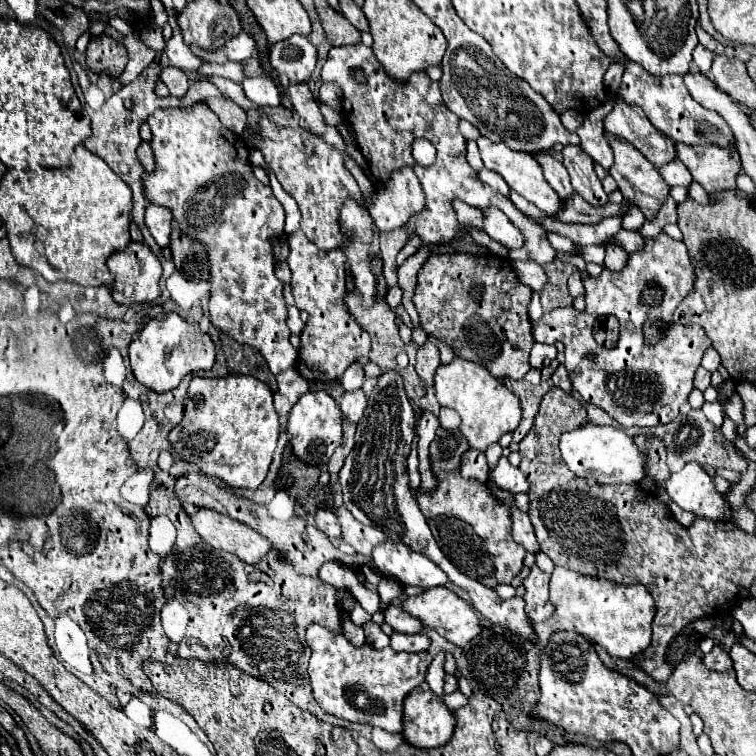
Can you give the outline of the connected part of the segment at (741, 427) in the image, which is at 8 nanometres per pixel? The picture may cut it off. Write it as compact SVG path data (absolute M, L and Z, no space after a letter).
M733 395L733 397L727 401L725 413L729 415L731 421L737 423L737 431L739 431L739 435L744 438L747 427L745 425L745 419L743 419L743 401L741 401L739 395Z

